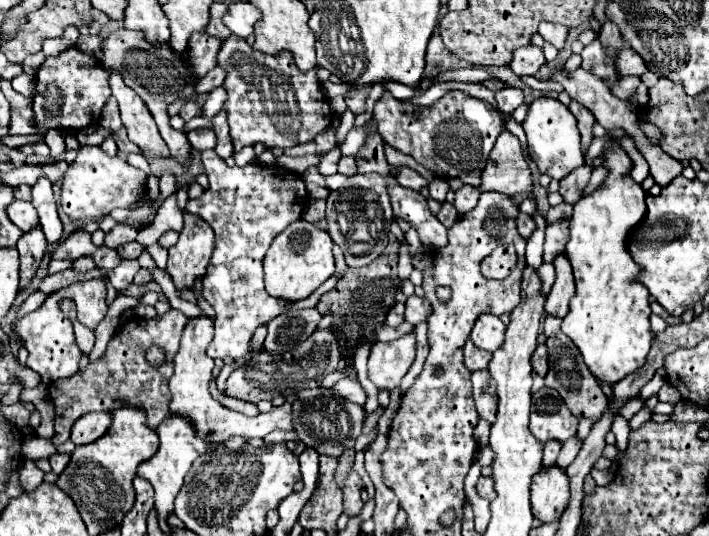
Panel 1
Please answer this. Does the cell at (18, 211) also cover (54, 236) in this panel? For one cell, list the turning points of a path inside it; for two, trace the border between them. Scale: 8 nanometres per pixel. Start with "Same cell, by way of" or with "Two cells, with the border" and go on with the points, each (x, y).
Two cells, with the border (31, 201), (31, 204), (33, 204), (33, 206), (36, 208), (36, 211), (38, 212), (40, 225)

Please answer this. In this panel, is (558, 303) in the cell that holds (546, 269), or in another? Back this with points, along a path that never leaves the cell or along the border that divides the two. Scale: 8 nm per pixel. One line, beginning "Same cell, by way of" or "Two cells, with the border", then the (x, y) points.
Two cells, with the border (546, 296), (551, 291), (553, 282), (555, 281), (555, 269), (552, 263)

